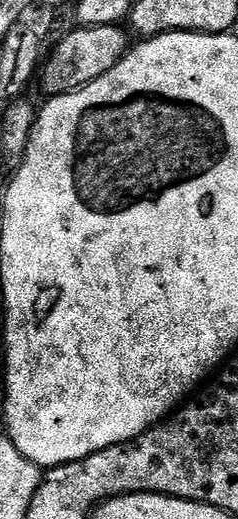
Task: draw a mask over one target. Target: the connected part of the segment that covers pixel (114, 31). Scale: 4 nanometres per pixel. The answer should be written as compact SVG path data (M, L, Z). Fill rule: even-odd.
M121 25L77 27L62 42L48 50L39 73L39 85L41 81L49 97L58 97L64 93L73 93L87 83L107 75L107 71L111 71L111 67L118 65L131 48L130 34L128 32L125 34L123 30Z

